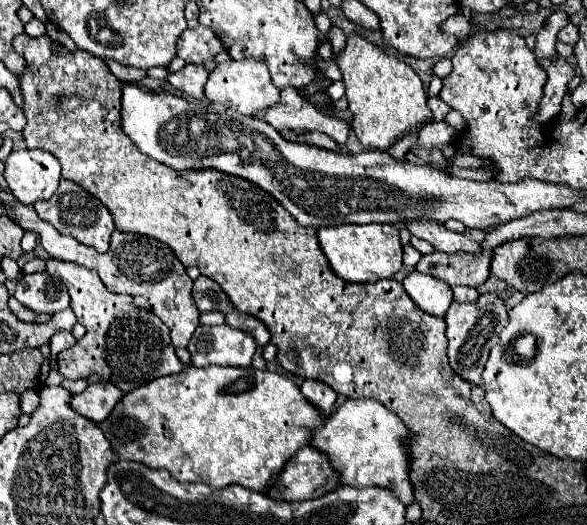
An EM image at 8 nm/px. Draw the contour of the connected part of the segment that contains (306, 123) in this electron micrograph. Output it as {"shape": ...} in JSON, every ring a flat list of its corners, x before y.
{"shape":[[285,87,281,91,279,105,273,105,271,109,263,109,263,113,257,113,255,119,269,123,277,131,283,131,283,129,321,131,321,133,333,137,341,145,345,145,345,141,349,137,349,127,345,125,345,121,325,117,313,105,309,105,299,95,299,91,293,87]]}

